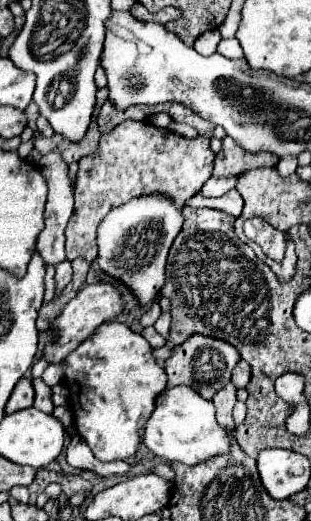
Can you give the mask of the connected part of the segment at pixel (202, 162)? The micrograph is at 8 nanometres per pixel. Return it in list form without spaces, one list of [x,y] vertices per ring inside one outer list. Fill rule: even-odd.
[[[124,121],[108,137],[104,135],[100,139],[100,147],[94,155],[82,157],[78,163],[80,169],[74,187],[76,217],[70,219],[66,229],[66,257],[68,261],[84,257],[92,263],[96,259],[96,229],[110,209],[152,193],[168,197],[182,209],[188,197],[194,197],[212,177],[214,153],[208,137],[186,139],[146,121]]]

